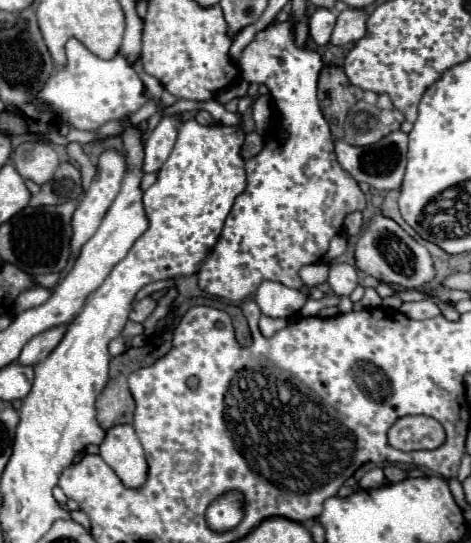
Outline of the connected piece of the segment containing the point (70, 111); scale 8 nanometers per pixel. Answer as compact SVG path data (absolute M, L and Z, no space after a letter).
M70 39L66 43L66 57L66 67L58 67L38 95L40 103L54 107L60 121L70 121L76 129L94 131L112 119L136 113L148 101L148 97L142 93L144 85L138 73L122 55L114 57L112 61L104 61L92 55L80 41Z

